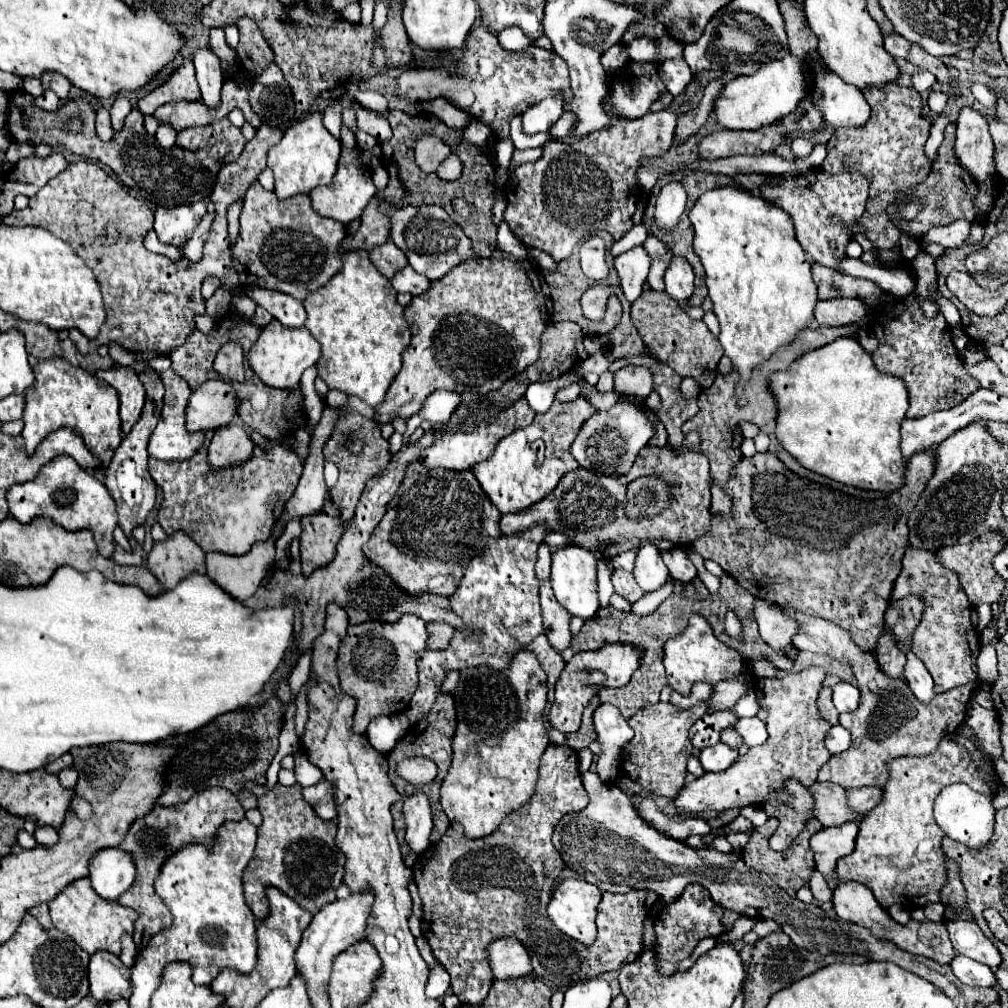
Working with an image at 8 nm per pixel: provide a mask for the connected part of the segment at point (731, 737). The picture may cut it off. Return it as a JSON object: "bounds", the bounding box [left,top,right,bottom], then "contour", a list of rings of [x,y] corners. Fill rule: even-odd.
{"bounds":[721,726,743,748],"contour":[[[729,726],[729,728],[725,728],[721,732],[721,742],[727,744],[727,746],[731,746],[731,748],[739,748],[743,744],[743,738],[739,738],[739,734],[735,732],[735,728]]]}

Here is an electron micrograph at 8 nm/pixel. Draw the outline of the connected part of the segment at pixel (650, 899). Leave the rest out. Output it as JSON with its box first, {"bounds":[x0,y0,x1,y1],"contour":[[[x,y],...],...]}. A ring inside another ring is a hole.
{"bounds":[413,746,659,1004],"contour":[[[547,746],[539,768],[539,798],[503,820],[503,826],[487,838],[467,840],[463,828],[451,824],[439,844],[429,846],[413,866],[413,880],[423,900],[421,930],[435,958],[451,976],[451,990],[461,1002],[481,1004],[487,998],[493,976],[487,976],[485,948],[501,936],[519,938],[533,960],[535,974],[567,988],[579,980],[613,972],[625,964],[629,954],[643,954],[643,922],[659,894],[631,890],[627,894],[603,892],[597,908],[597,936],[591,946],[567,938],[549,920],[545,908],[551,886],[563,870],[563,860],[551,844],[553,828],[567,812],[583,810],[587,792],[581,782],[579,756],[569,746]]]}

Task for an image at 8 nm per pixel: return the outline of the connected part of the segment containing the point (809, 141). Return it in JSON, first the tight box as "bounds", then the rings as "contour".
{"bounds":[791,136,815,158],"contour":[[[797,136],[791,140],[791,150],[795,152],[797,158],[805,158],[813,152],[813,146],[815,146],[815,140],[813,138],[807,138],[807,136]]]}

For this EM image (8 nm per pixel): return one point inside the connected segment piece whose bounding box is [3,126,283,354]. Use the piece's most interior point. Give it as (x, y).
(151, 302)

